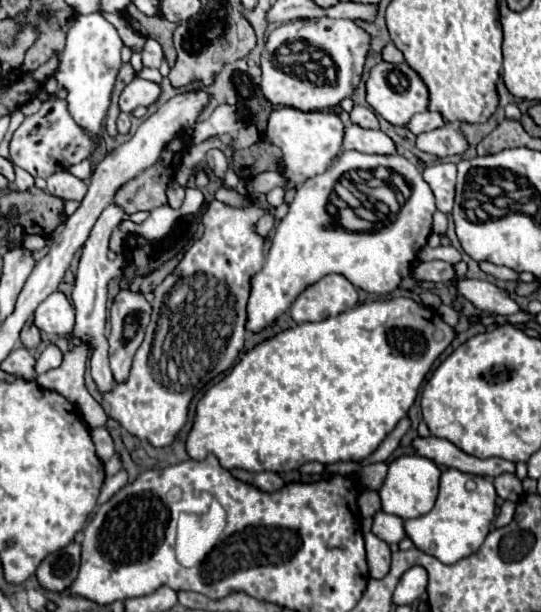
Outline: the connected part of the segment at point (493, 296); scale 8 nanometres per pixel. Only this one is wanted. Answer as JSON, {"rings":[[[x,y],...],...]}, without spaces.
{"rings":[[[465,278],[457,284],[457,288],[479,310],[489,310],[495,314],[515,314],[515,312],[523,310],[519,304],[515,304],[513,298],[509,298],[507,292],[495,288],[491,282],[485,282],[485,280],[467,280]]]}

